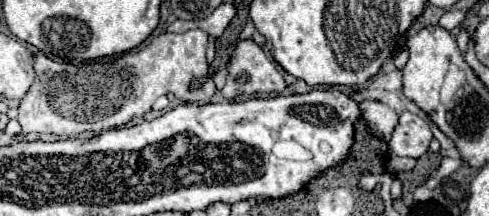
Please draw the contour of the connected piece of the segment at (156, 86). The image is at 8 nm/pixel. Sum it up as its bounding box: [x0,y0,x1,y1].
[17,29,217,137]

